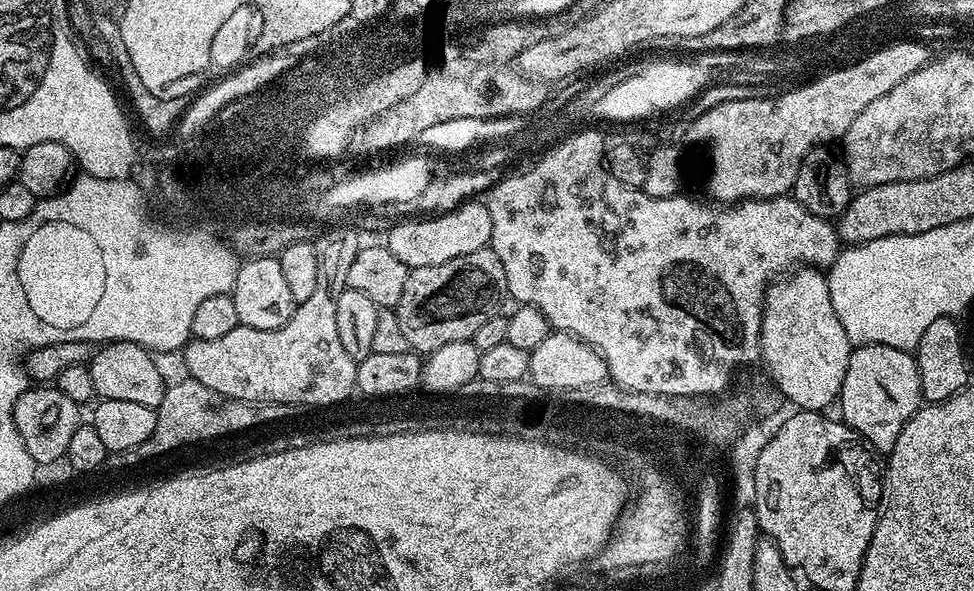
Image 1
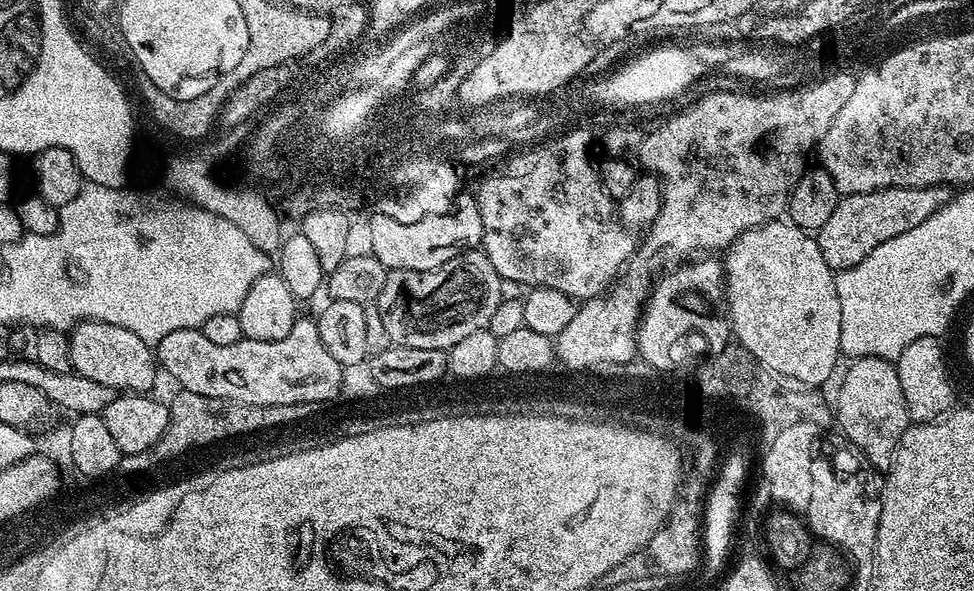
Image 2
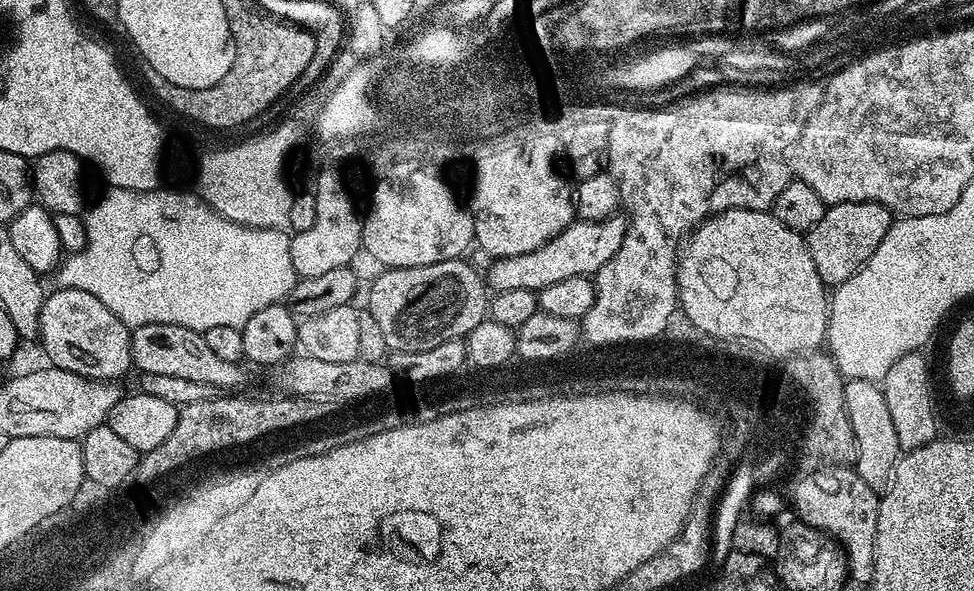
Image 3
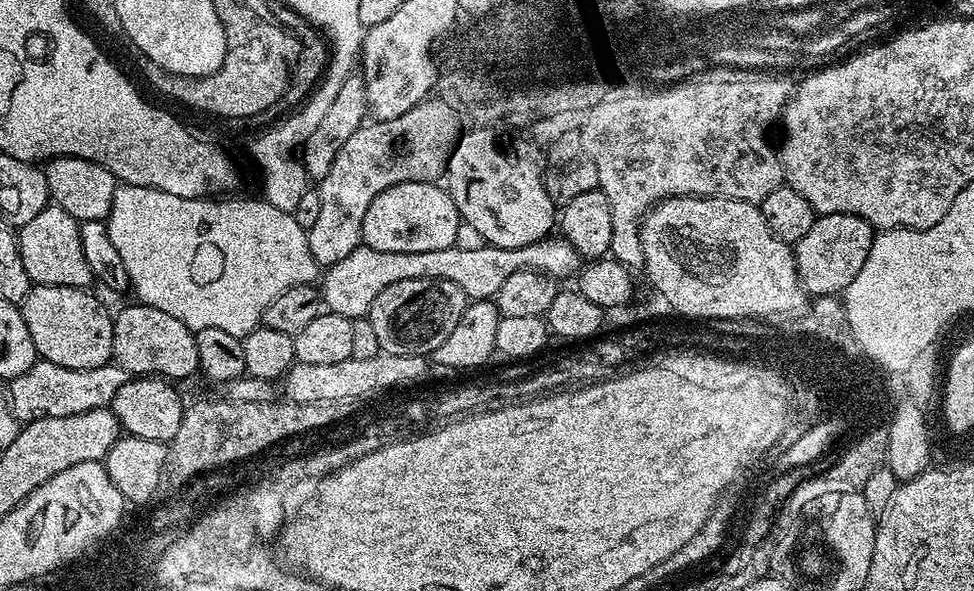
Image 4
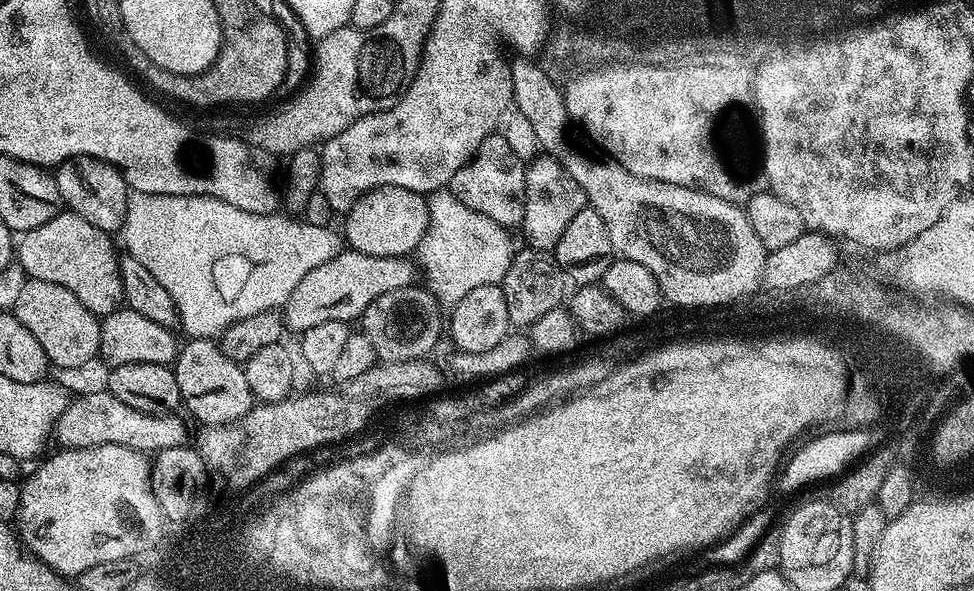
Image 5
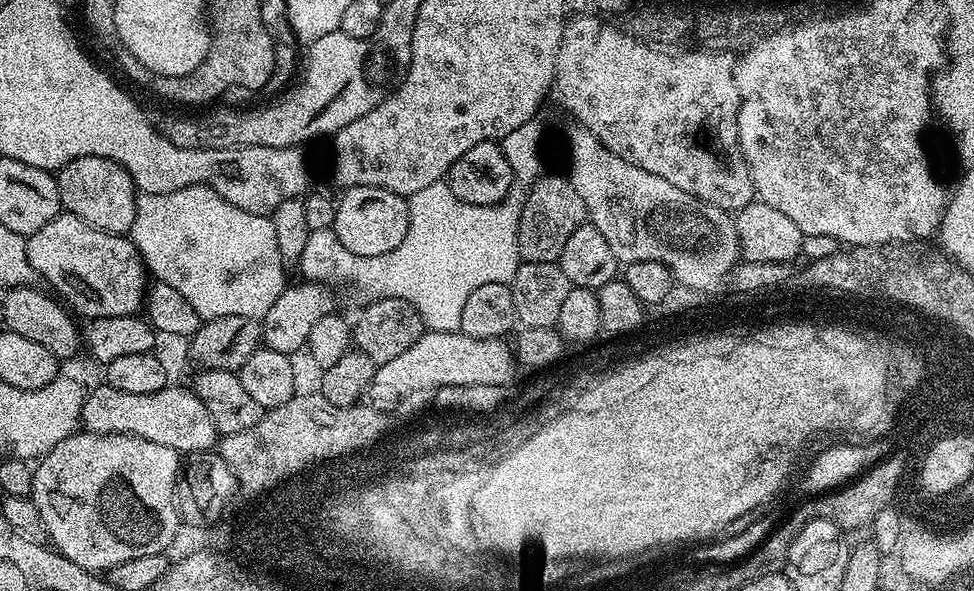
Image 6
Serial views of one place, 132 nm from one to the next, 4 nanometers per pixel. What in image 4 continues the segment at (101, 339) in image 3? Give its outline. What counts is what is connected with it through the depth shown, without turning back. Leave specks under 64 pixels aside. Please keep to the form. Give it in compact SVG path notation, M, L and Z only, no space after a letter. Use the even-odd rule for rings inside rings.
M33 284L18 307L41 361L49 360L57 366L70 367L72 370L90 370L112 360L114 316L92 294L86 288Z

